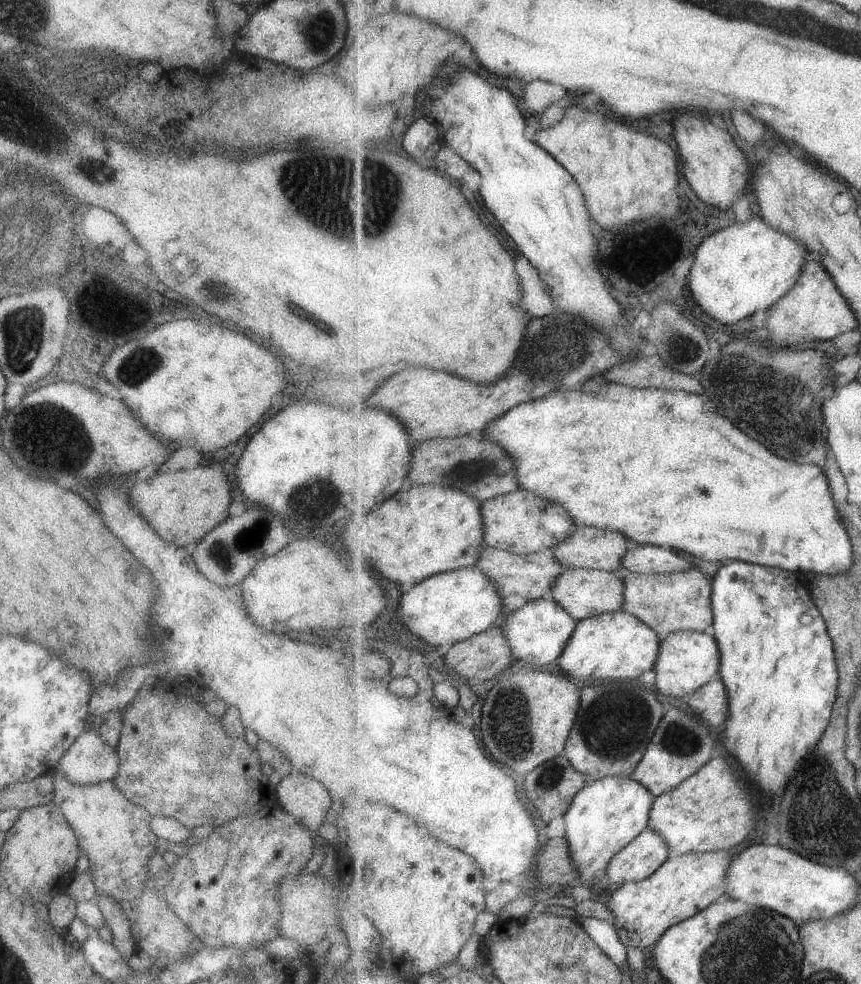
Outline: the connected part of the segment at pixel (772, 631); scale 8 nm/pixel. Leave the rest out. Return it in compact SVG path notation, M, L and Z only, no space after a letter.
M731 560L727 564L722 564L712 579L713 586L713 608L714 608L714 626L713 635L717 639L721 651L721 666L719 676L725 680L727 688L729 688L729 696L733 700L731 704L731 716L729 716L729 726L725 732L725 744L727 748L737 754L737 758L745 764L745 768L751 772L751 776L761 784L763 790L767 792L779 792L781 788L785 788L789 784L789 780L793 778L797 770L799 762L803 760L803 756L809 754L809 750L813 746L817 746L817 740L821 740L825 728L829 726L829 720L832 718L834 704L839 694L840 672L838 667L838 659L835 656L835 643L829 634L828 624L822 610L815 604L813 595L809 590L805 577L798 573L789 572L788 570L775 567L767 567L763 565L751 564L746 562L737 562Z

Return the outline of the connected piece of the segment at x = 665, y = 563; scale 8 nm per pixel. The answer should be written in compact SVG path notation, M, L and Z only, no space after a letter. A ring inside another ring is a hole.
M638 545L637 548L631 548L625 554L622 566L629 571L651 575L679 573L693 568L693 564L677 550L665 550L664 546L659 545Z

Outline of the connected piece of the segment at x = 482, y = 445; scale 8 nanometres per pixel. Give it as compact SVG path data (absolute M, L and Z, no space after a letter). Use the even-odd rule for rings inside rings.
M461 435L434 438L416 444L408 478L412 485L433 483L456 488L483 503L521 489L515 472L517 462L503 446L484 438L475 440Z

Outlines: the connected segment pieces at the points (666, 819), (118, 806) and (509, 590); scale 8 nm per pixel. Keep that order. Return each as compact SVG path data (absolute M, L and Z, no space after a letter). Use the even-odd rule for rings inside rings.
M718 754L677 788L656 798L648 828L667 840L671 847L669 859L677 858L688 852L729 850L741 844L757 826L757 812L753 788L743 782L737 768L727 758Z
M53 772L53 800L59 806L67 824L77 836L78 847L89 862L91 878L96 894L106 894L115 902L133 902L145 890L149 878L147 862L153 852L157 851L156 836L149 830L149 812L141 806L129 802L112 781L101 781L95 784L71 784L61 772Z
M486 547L475 568L483 570L491 580L497 582L503 599L509 598L511 594L519 594L527 601L548 597L557 578L566 570L565 565L561 564L551 551L543 550L529 556L521 556L495 547Z

